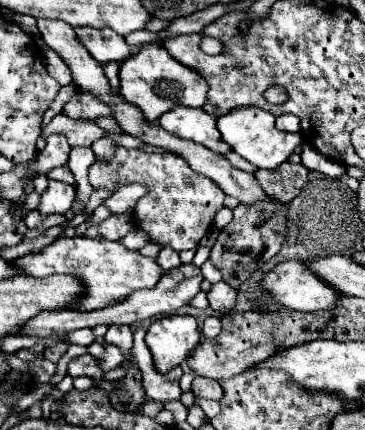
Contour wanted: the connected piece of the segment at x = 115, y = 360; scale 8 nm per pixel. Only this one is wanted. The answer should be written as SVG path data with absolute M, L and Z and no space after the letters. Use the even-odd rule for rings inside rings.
M105 345L105 355L97 361L101 363L101 369L111 371L111 369L117 369L121 365L121 353L113 345Z

